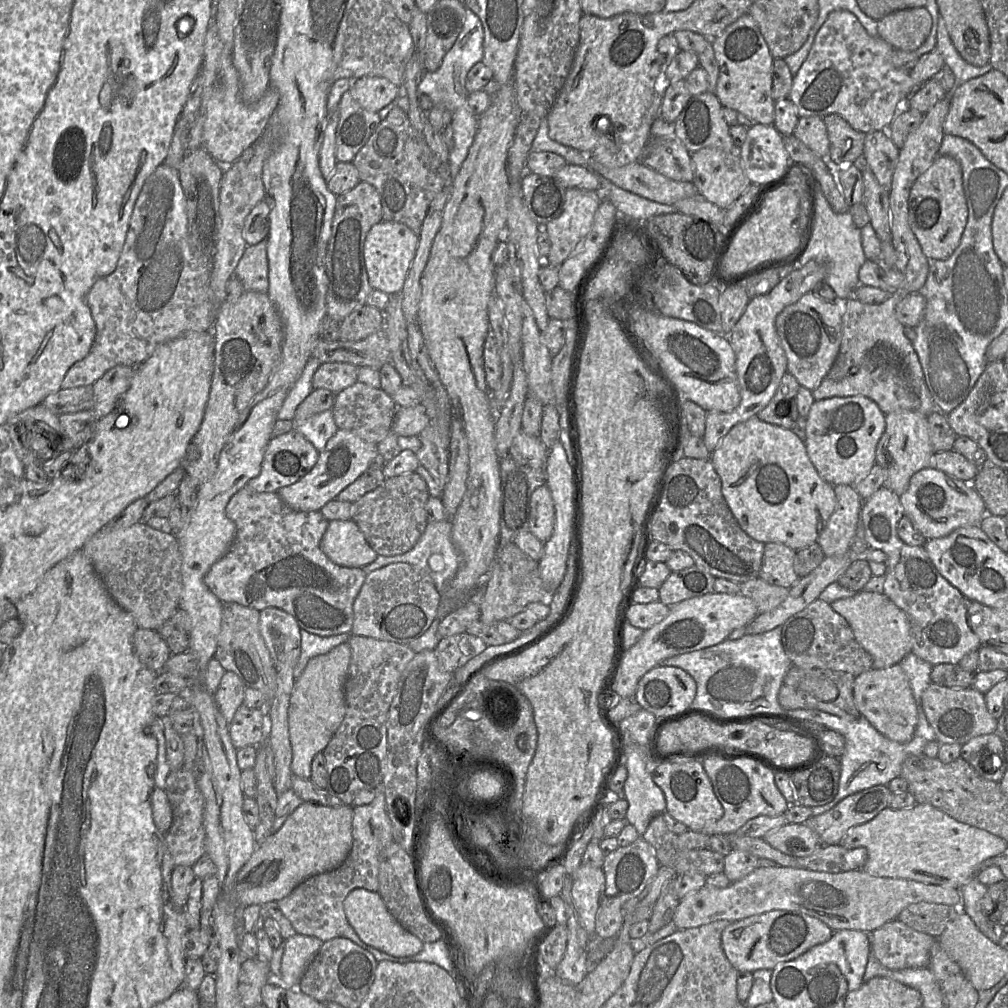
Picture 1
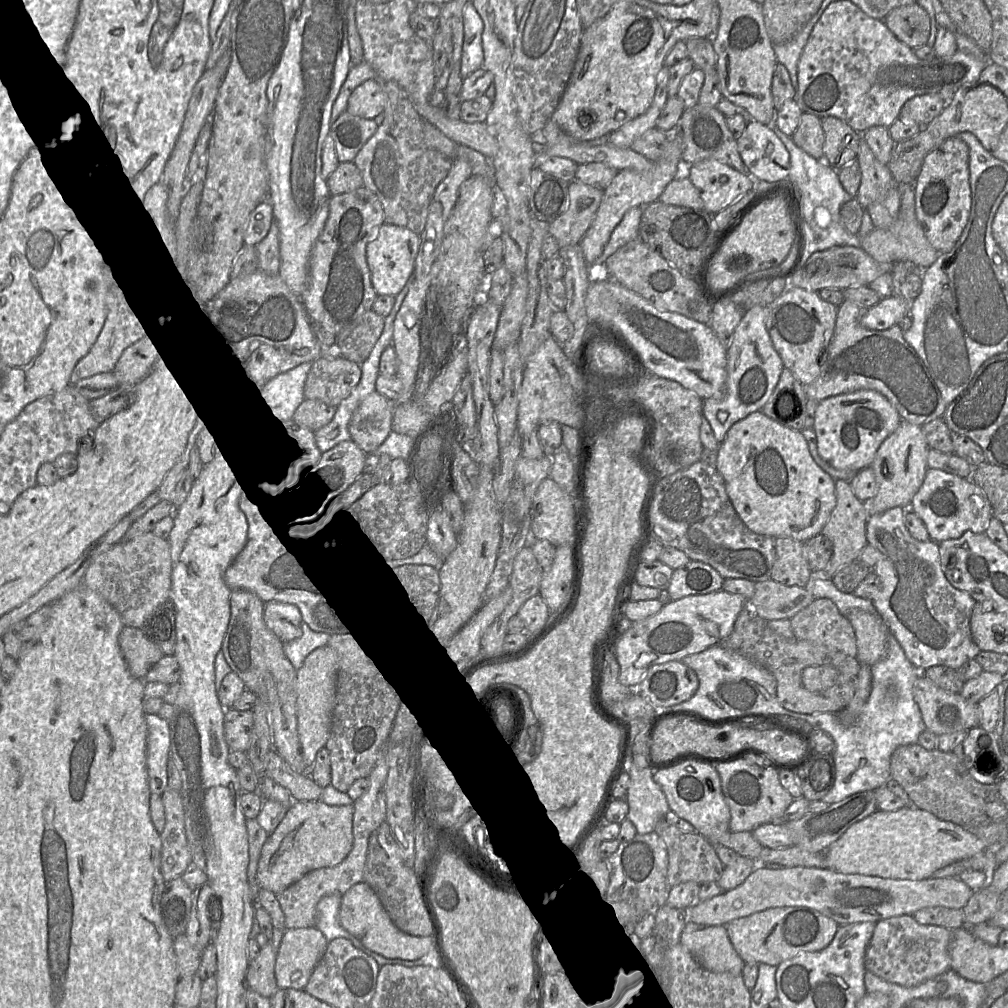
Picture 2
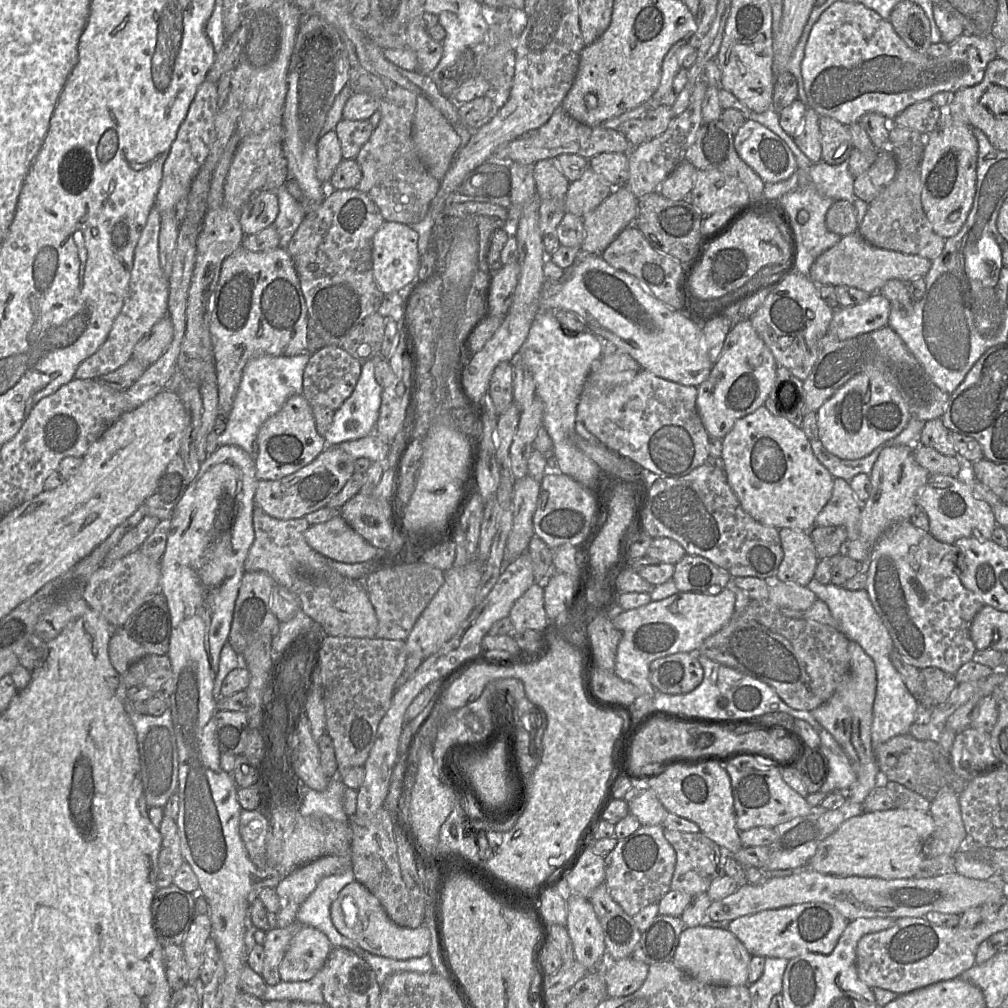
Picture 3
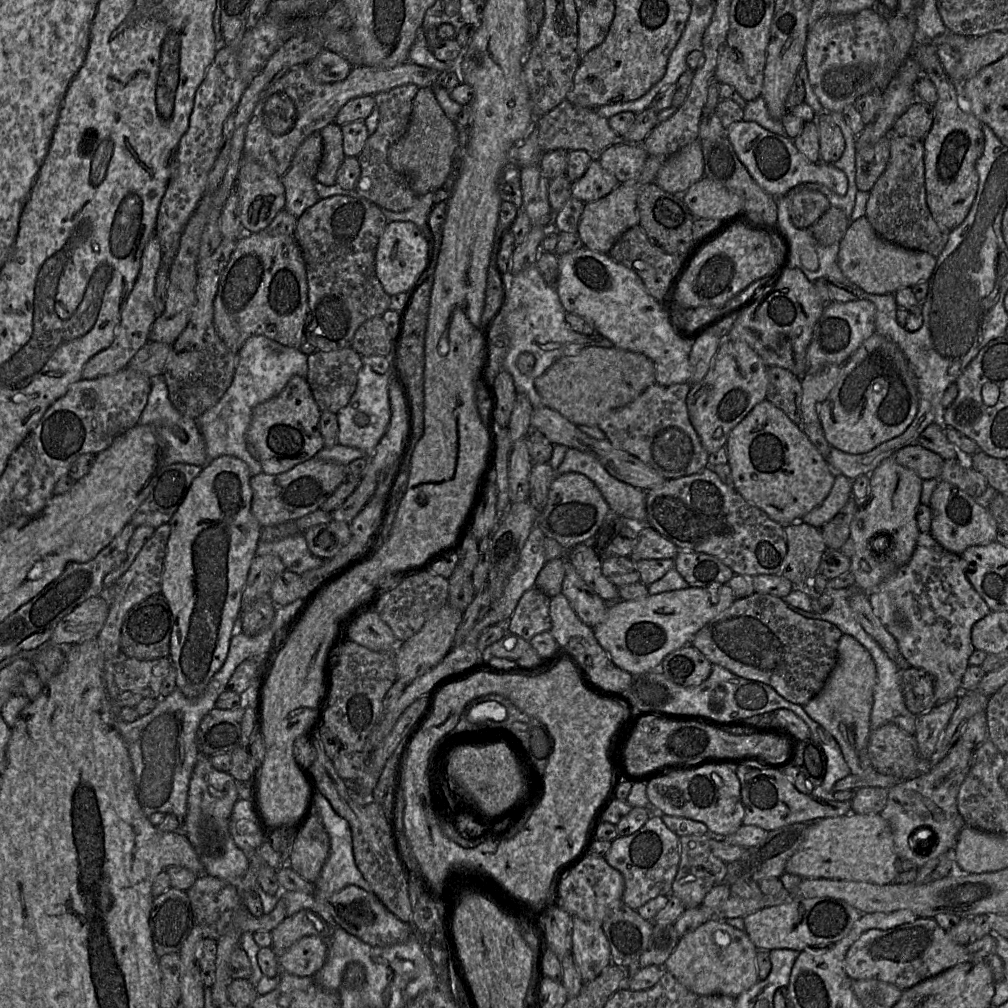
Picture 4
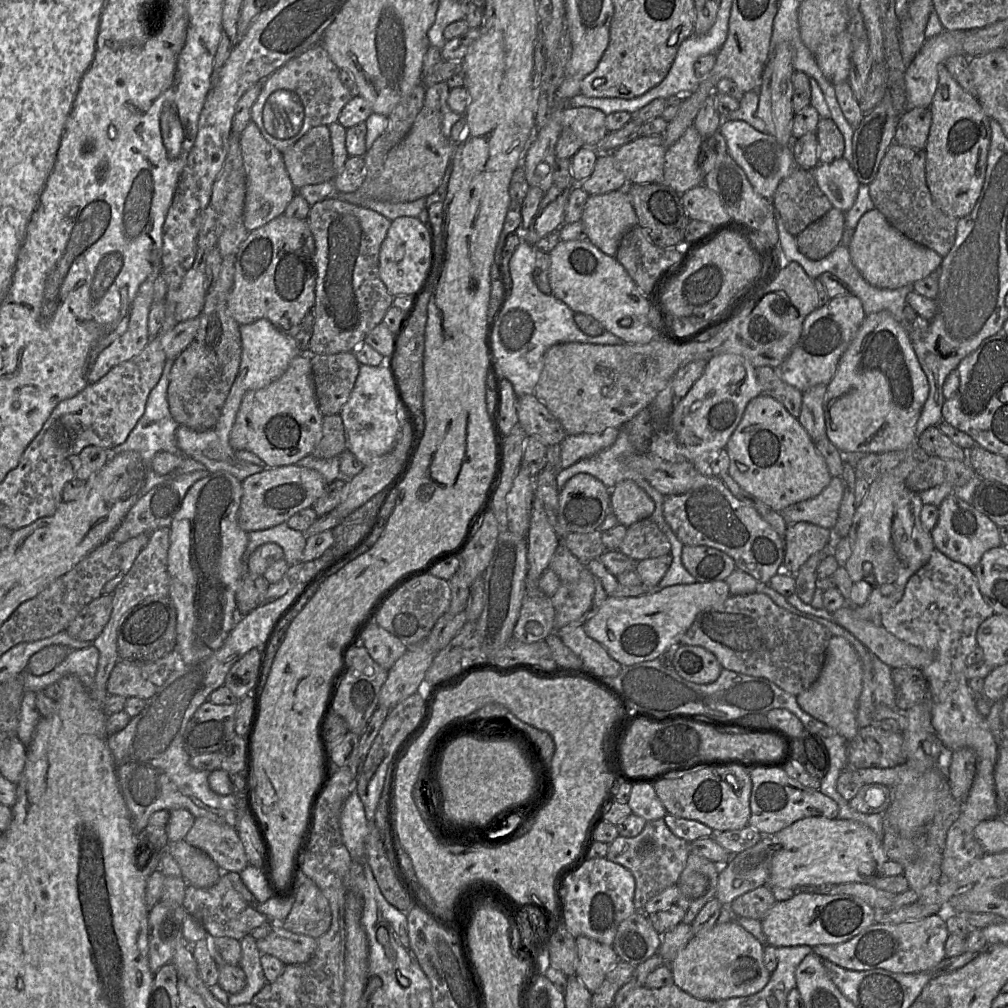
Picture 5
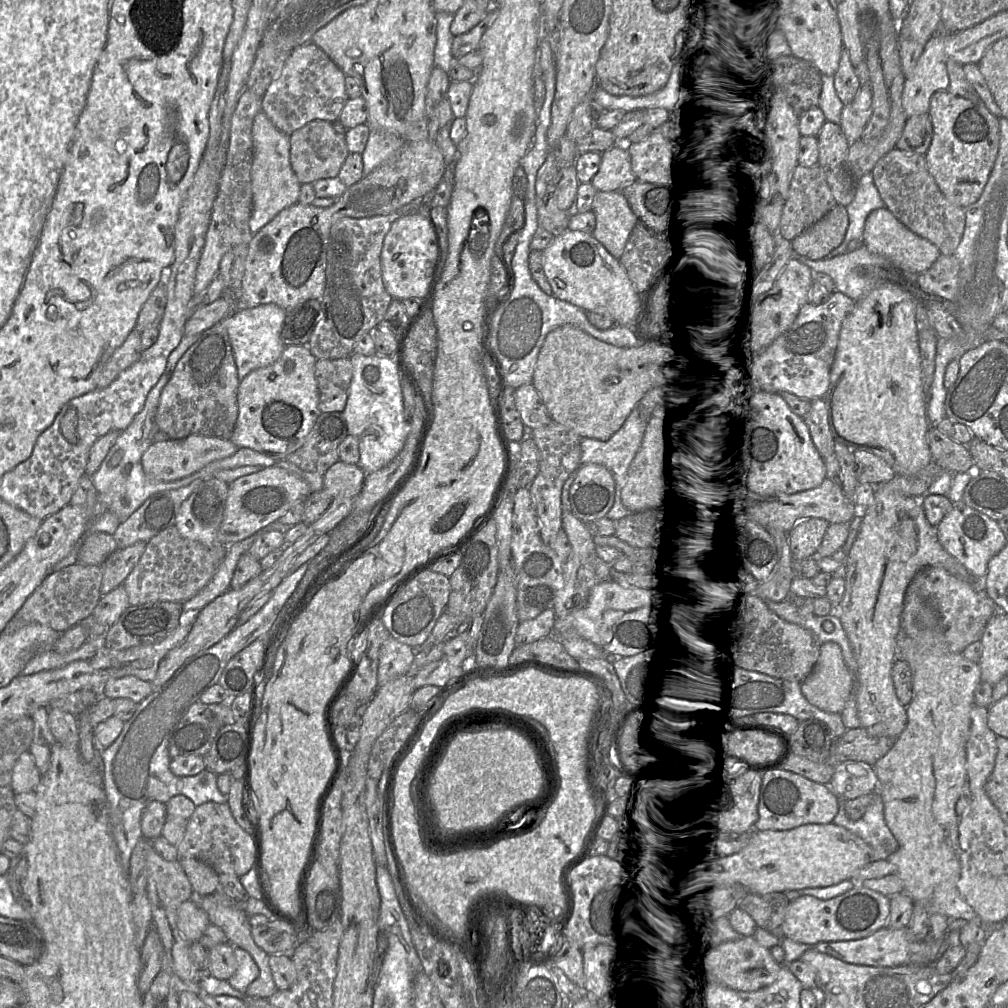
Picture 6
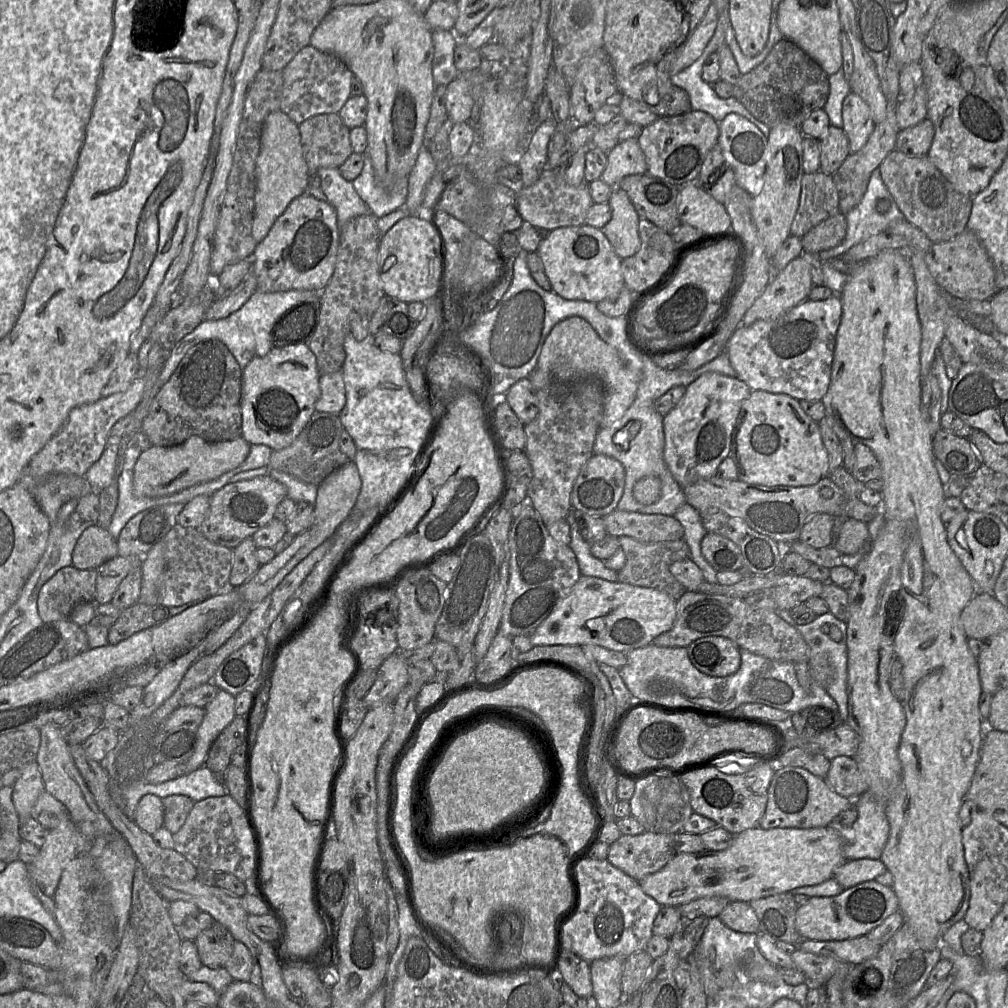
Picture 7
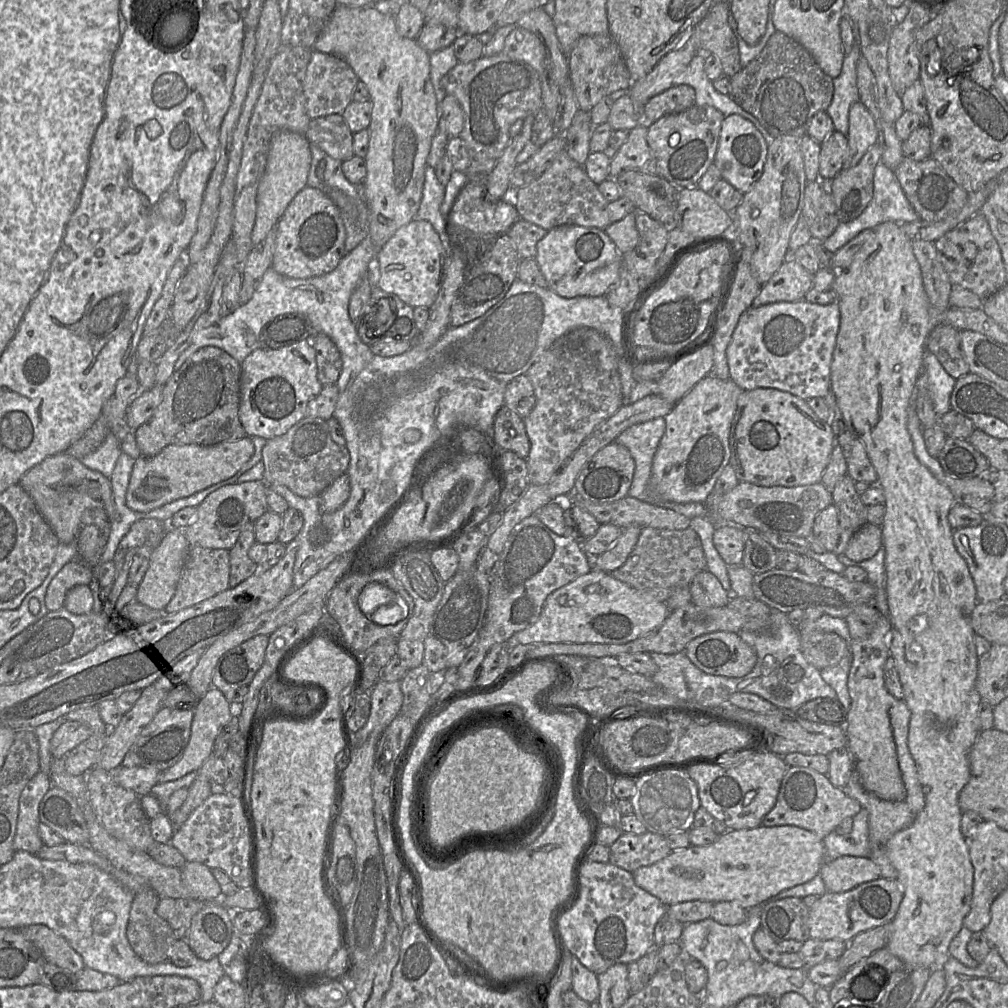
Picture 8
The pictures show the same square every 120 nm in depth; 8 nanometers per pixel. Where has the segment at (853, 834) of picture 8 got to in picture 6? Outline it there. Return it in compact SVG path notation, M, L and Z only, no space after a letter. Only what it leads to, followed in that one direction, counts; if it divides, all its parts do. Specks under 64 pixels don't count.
M877 784L874 792L871 804L856 821L847 817L844 809L845 801L838 798L839 808L832 822L861 838L871 849L871 861L886 860L898 848L898 843L884 819L883 803L878 794Z

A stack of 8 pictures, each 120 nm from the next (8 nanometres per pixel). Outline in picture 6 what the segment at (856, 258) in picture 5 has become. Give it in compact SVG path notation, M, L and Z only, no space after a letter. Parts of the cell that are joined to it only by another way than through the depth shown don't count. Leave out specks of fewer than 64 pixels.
M886 208L873 210L867 216L862 242L870 252L884 257L894 267L908 274L921 274L941 255L934 244L910 231Z

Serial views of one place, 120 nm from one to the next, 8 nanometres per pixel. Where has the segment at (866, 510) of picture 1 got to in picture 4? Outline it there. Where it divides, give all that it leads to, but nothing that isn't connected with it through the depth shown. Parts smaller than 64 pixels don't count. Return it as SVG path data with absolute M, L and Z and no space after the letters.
M920 532L909 562L879 584L869 595L869 599L874 613L894 636L907 662L933 676L936 704L943 704L959 695L963 675L969 666L969 657L975 650L971 639L972 627L991 612L986 601L968 580L965 573L965 561L961 555L942 547L931 533Z

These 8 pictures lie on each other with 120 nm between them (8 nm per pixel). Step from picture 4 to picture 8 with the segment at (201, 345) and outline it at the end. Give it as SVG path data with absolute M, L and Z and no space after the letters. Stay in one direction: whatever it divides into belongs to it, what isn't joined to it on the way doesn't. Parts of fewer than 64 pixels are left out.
M205 346L187 358L164 384L162 402L154 414L134 431L141 456L155 456L169 445L198 444L212 446L247 436L239 418L241 371L241 363L225 350L216 346Z

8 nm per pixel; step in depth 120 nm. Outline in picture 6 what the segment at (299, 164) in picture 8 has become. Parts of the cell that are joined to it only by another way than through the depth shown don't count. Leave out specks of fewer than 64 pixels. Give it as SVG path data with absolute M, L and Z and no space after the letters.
M263 111L254 117L252 139L254 154L251 167L252 213L249 229L254 235L283 209L298 203L301 184L290 164L290 136L278 130Z

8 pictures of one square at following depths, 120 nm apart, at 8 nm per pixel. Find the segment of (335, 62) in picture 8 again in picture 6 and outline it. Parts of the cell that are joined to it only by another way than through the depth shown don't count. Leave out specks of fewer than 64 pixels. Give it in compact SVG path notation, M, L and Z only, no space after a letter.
M312 42L306 43L291 52L280 75L267 88L262 96L262 111L289 136L312 120L336 121L349 99L345 76L323 50Z

